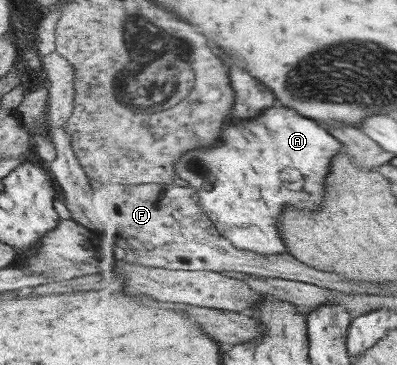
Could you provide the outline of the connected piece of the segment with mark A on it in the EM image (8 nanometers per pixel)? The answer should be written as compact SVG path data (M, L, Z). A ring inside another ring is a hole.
M267 108L257 118L244 121L229 115L226 123L221 144L188 150L179 159L176 170L199 191L202 209L236 247L269 256L283 254L287 246L277 226L281 212L289 204L301 210L321 208L319 204L325 202L323 182L329 174L327 168L331 166L331 158L339 154L345 144L293 108ZM283 178L289 178L287 186ZM293 178L305 178L305 186L297 190L299 186Z

